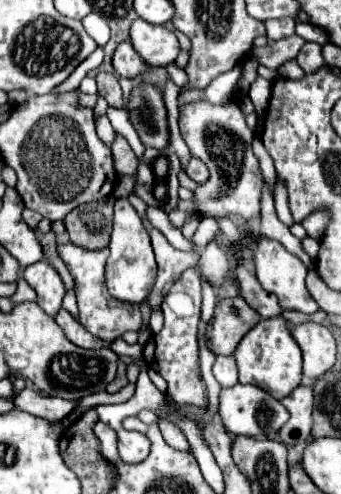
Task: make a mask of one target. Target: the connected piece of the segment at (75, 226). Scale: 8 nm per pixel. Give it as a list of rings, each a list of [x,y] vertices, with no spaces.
[[[106,196],[98,202],[88,202],[74,208],[64,218],[72,244],[90,250],[106,248],[112,234],[112,206],[114,198]]]

